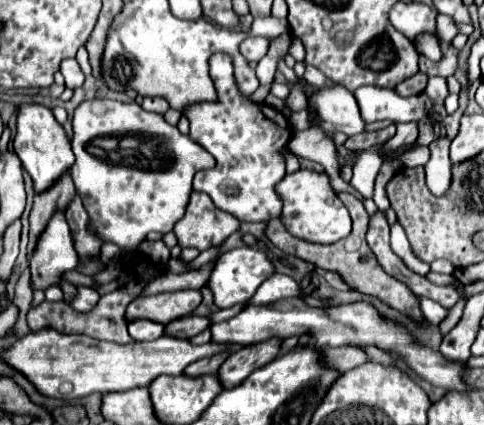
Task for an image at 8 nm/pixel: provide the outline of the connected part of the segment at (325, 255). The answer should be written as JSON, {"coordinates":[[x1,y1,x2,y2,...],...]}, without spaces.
{"coordinates":[[345,192,345,194,337,194,341,198,341,202,347,206,349,214,351,214,351,220,353,220,353,230,347,238,335,242,335,244,313,244,313,242,307,242,307,240,297,240,295,236,289,236,289,232,285,232,281,220,271,220,267,224,267,238,279,248,283,250,285,254,291,254,291,256,297,256,305,262,311,262,319,268,325,268,325,270,337,270,349,286,353,286,355,290,359,292,365,292,365,294,371,294,371,296,379,296,381,300,385,300,389,306,393,306,395,310,399,312,405,312,407,316,413,316,413,318,423,318,421,310,419,310,419,300,413,292,409,292,409,288,405,288,405,284,393,280,389,274,383,272,383,268,377,264,373,252,369,250,369,244,365,240,365,234,369,230,369,214,365,212,363,208,363,202,357,200,353,194]]}

